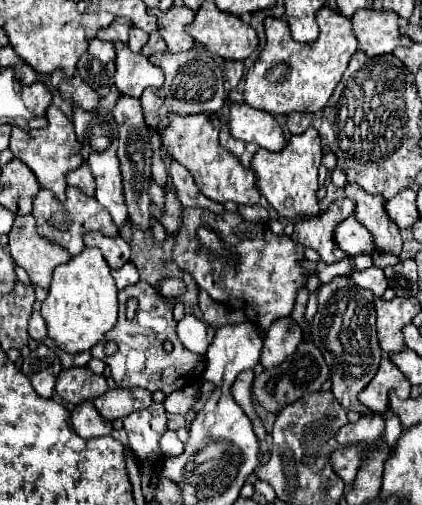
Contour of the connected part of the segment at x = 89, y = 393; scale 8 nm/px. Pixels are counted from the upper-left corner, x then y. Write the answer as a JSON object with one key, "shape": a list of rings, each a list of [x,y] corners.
{"shape":[[[86,367],[64,369],[56,381],[56,393],[68,403],[82,403],[108,391],[104,375],[96,375]]]}

